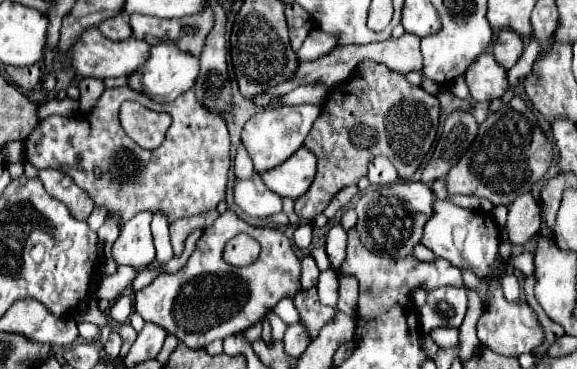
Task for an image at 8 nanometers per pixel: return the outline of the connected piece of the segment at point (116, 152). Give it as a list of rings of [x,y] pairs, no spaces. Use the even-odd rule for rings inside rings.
[[[113,88],[103,92],[99,98],[99,104],[93,112],[87,116],[73,114],[69,118],[65,116],[49,116],[37,122],[37,126],[31,130],[31,134],[25,140],[25,160],[33,164],[37,170],[43,168],[63,168],[83,190],[91,192],[95,196],[97,206],[107,206],[109,214],[117,214],[121,218],[121,224],[125,224],[135,212],[141,212],[143,208],[151,212],[163,212],[169,216],[169,222],[175,222],[179,218],[195,216],[205,210],[217,208],[221,200],[225,200],[227,192],[227,174],[229,174],[229,132],[223,120],[223,114],[211,112],[199,100],[195,98],[195,92],[185,92],[179,96],[179,100],[171,104],[155,104],[147,100],[145,94],[135,92],[133,88]],[[125,100],[133,100],[143,104],[145,108],[151,108],[153,112],[169,112],[173,122],[169,126],[165,142],[157,150],[145,150],[137,146],[121,128],[119,122],[119,106]],[[93,168],[103,170],[103,178],[93,176]]]

